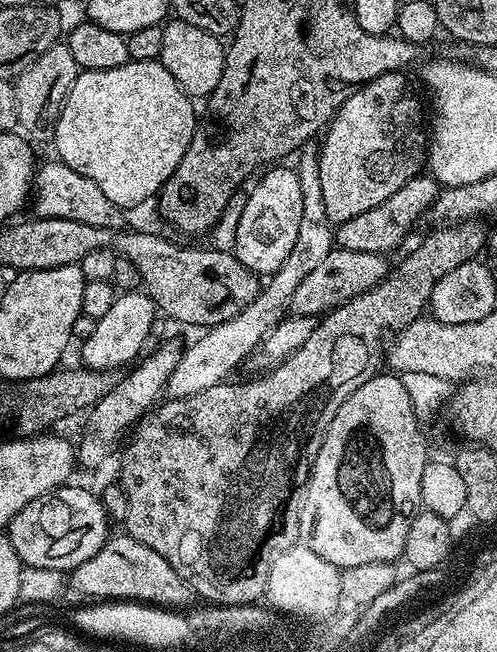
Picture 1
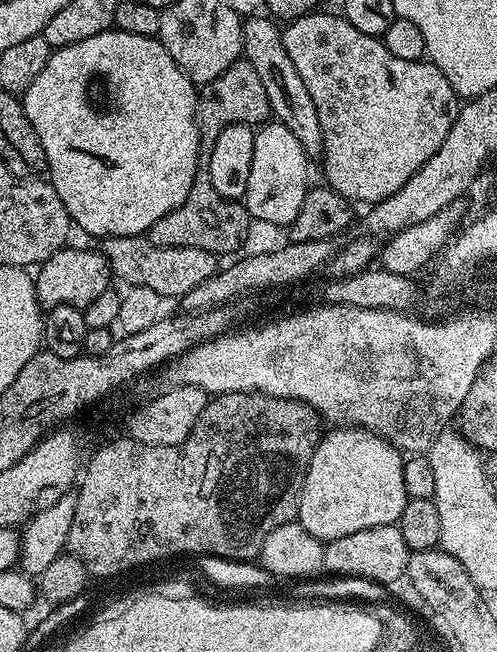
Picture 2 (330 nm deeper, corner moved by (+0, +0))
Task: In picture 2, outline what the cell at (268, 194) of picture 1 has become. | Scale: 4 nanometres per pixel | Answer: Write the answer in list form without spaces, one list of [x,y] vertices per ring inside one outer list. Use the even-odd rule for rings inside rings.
[[[268,122],[257,131],[254,138],[254,163],[250,166],[250,186],[242,201],[251,219],[290,226],[302,210],[302,198],[306,198],[310,158],[302,150],[302,142],[278,122]]]

